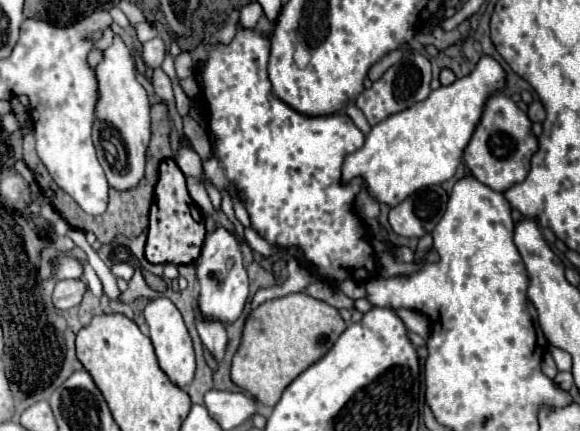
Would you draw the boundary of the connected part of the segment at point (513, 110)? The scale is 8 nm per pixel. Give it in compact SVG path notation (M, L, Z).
M499 92L491 96L485 104L483 118L469 146L465 148L465 162L479 182L487 184L497 192L503 192L509 186L525 180L531 168L531 156L537 150L539 150L539 142L531 130L531 120L511 98Z

